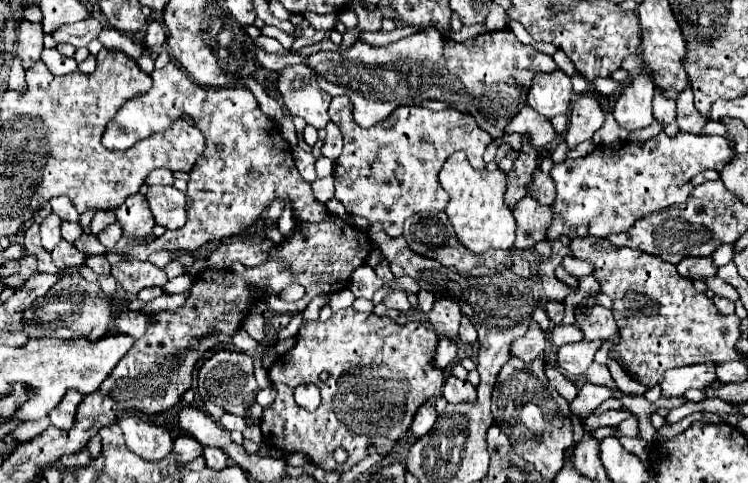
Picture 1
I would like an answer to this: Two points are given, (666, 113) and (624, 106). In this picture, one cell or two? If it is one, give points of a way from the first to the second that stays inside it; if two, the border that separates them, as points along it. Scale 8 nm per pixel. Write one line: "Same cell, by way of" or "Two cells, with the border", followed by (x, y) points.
Two cells, with the border (654, 120), (653, 98), (656, 86)

